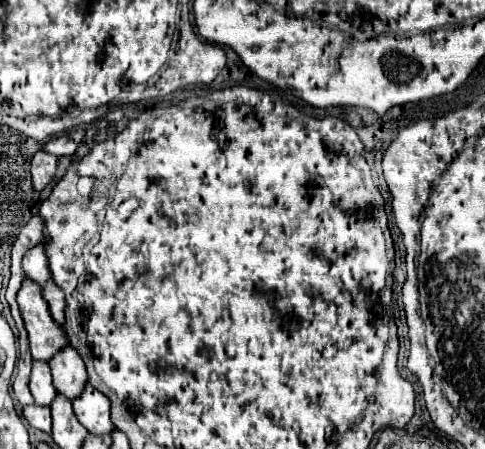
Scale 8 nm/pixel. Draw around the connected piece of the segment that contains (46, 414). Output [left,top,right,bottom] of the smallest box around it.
[24,405,52,433]

